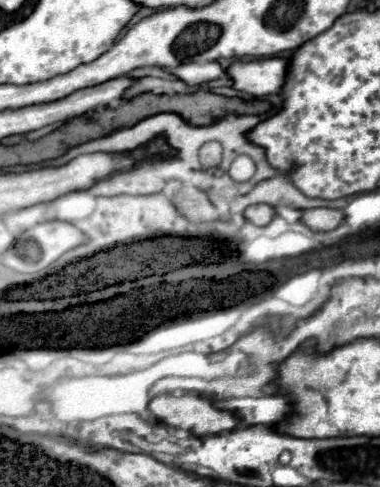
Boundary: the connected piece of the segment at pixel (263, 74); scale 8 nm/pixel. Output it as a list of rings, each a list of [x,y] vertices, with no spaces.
[[[271,57],[257,59],[245,63],[233,63],[229,67],[229,77],[235,81],[235,89],[251,93],[255,97],[265,97],[273,93],[281,93],[287,81],[287,57]]]

